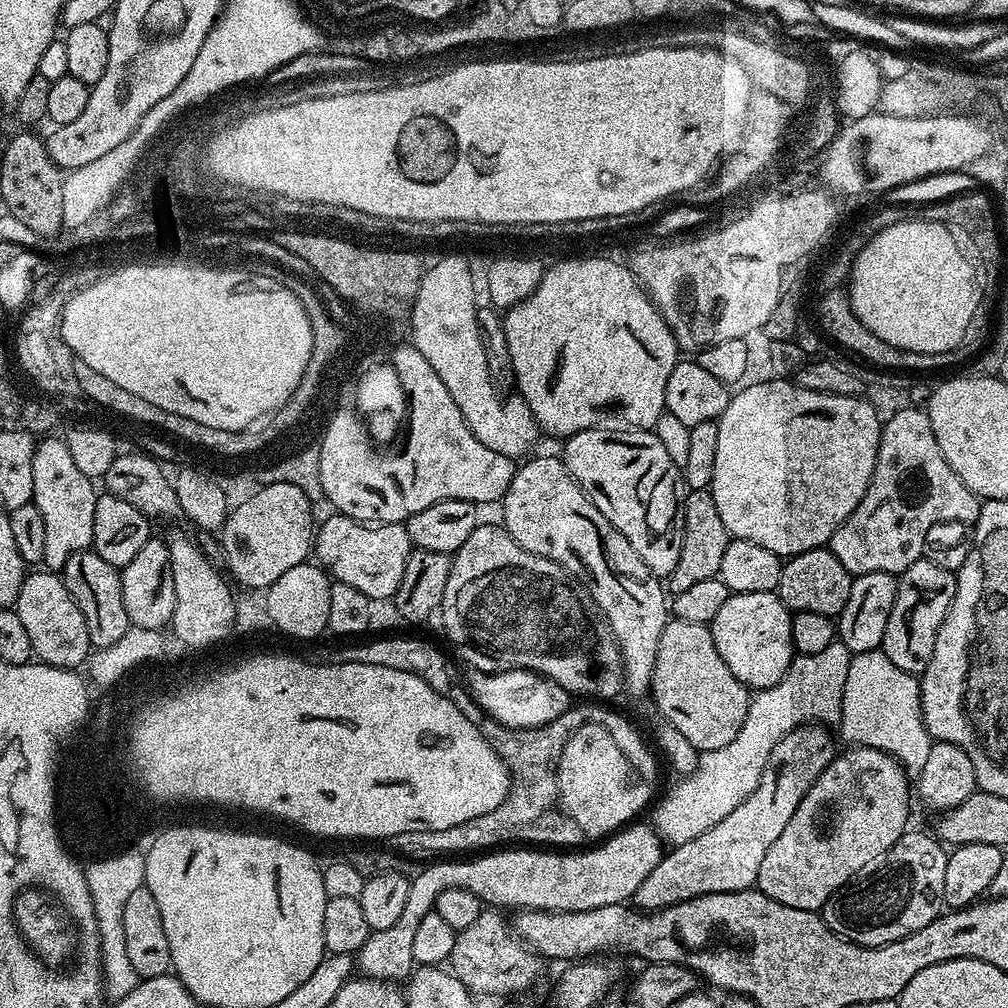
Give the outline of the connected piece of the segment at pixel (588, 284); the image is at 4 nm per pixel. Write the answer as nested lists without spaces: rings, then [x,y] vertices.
[[[604,256],[560,260],[553,268],[545,267],[536,289],[503,316],[506,355],[516,375],[514,388],[530,406],[541,433],[567,438],[591,428],[655,429],[658,418],[666,411],[666,381],[678,362],[678,349],[674,334],[627,263],[619,264]]]

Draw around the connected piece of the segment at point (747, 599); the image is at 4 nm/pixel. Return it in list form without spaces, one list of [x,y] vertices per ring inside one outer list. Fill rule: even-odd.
[[[776,592],[731,593],[726,598],[726,602],[722,602],[718,614],[714,614],[710,625],[714,646],[718,649],[718,654],[722,654],[722,662],[730,666],[730,674],[734,674],[734,678],[738,678],[738,682],[745,684],[749,690],[774,686],[788,673],[788,667],[792,665],[794,659],[792,635],[790,634],[792,618],[793,613],[781,602]]]

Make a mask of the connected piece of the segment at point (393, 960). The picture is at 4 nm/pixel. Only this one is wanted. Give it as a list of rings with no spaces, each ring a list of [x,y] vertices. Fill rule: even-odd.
[[[641,822],[633,823],[631,826],[625,827],[623,830],[617,831],[615,834],[609,835],[603,842],[597,843],[595,846],[588,846],[585,852],[564,852],[568,850],[536,850],[540,852],[531,852],[531,847],[528,846],[508,846],[503,850],[488,850],[483,854],[477,855],[477,860],[470,860],[474,858],[460,858],[457,864],[440,864],[444,862],[432,862],[424,868],[415,877],[414,875],[409,879],[408,885],[410,886],[410,894],[406,894],[406,906],[402,910],[398,922],[394,922],[394,926],[386,926],[386,930],[378,930],[377,932],[369,931],[366,942],[360,948],[358,953],[358,968],[360,968],[365,977],[374,980],[386,980],[389,982],[404,982],[411,976],[414,967],[414,954],[411,951],[414,947],[414,933],[418,930],[419,923],[422,918],[426,918],[426,914],[434,911],[436,906],[436,899],[438,894],[442,894],[442,890],[450,890],[451,888],[461,888],[462,890],[470,890],[470,894],[474,894],[485,905],[491,906],[496,910],[505,910],[504,908],[512,908],[511,910],[523,910],[529,908],[530,910],[542,910],[543,912],[585,912],[586,910],[598,910],[598,906],[614,906],[615,904],[623,904],[631,901],[636,895],[638,886],[642,886],[642,881],[645,880],[646,874],[650,874],[650,870],[654,870],[654,866],[658,866],[658,862],[663,858],[666,851],[665,845],[660,839],[660,835],[656,829],[649,826],[647,823],[640,824]]]

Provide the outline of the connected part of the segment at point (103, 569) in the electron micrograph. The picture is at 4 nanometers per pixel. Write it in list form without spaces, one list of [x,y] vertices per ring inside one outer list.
[[[85,550],[64,563],[62,579],[78,610],[82,610],[82,618],[86,618],[89,645],[93,649],[114,646],[114,642],[118,642],[130,626],[126,606],[122,602],[122,582],[118,569],[105,562],[97,552]]]

